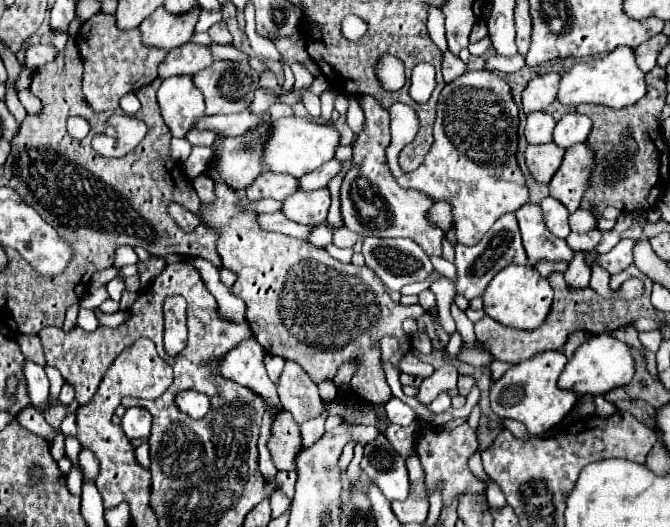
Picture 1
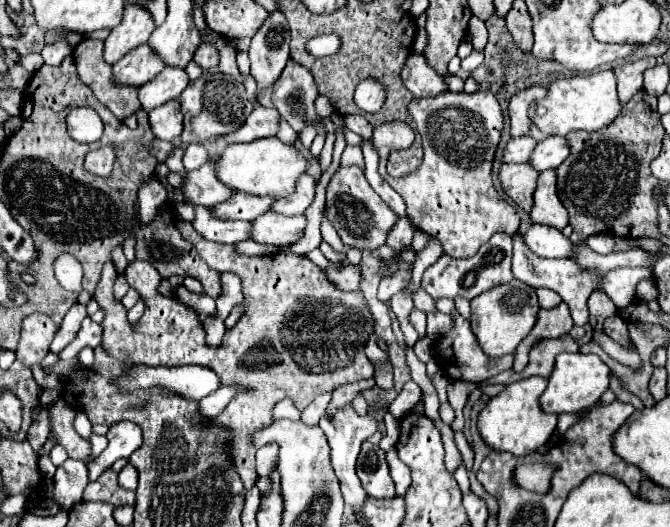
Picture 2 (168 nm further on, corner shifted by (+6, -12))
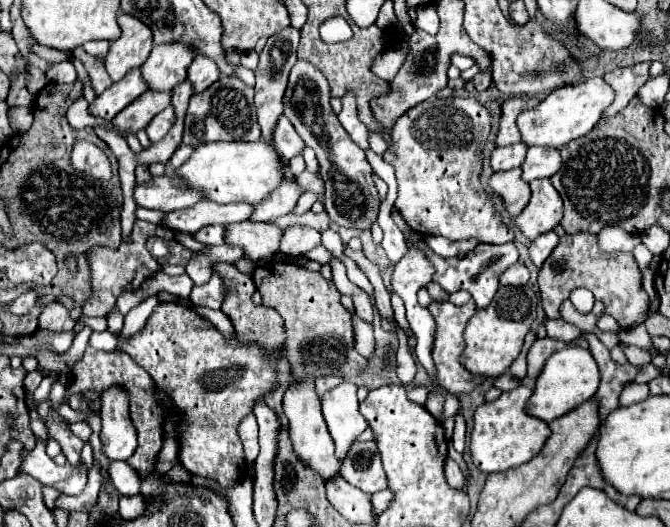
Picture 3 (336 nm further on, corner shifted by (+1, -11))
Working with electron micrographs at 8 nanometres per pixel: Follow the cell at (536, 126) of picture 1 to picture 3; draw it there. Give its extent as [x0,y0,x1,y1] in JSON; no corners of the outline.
[491,143,527,171]

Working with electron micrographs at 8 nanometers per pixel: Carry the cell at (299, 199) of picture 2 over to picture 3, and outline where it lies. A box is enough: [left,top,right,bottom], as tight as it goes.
[251,181,303,221]

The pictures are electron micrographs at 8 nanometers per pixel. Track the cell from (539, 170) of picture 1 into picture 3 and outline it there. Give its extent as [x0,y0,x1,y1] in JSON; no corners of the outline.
[489,167,531,215]

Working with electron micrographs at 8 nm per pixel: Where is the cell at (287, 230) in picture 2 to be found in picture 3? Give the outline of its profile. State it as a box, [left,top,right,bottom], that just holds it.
[225,219,283,259]

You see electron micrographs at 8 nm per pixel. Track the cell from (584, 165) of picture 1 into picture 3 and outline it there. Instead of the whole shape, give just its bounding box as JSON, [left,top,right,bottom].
[515,179,563,239]

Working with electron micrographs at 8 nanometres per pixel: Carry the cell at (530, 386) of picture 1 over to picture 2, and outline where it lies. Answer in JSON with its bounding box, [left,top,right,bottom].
[478,378,558,458]

